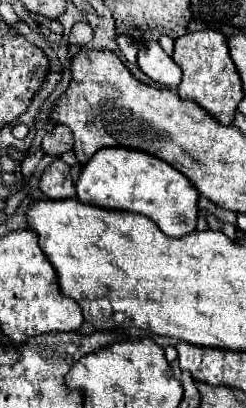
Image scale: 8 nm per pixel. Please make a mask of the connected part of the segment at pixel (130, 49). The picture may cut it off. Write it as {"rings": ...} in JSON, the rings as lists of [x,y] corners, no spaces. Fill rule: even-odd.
{"rings":[[[117,35],[117,47],[121,49],[121,53],[125,55],[125,59],[129,63],[135,63],[135,53],[137,53],[137,43],[125,35]]]}

